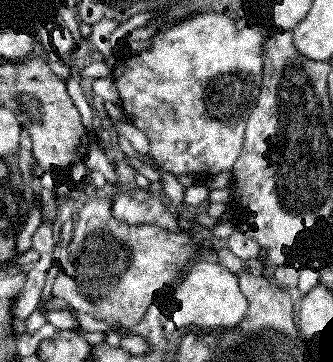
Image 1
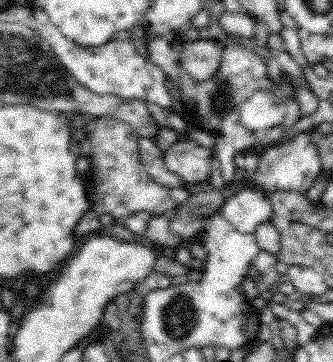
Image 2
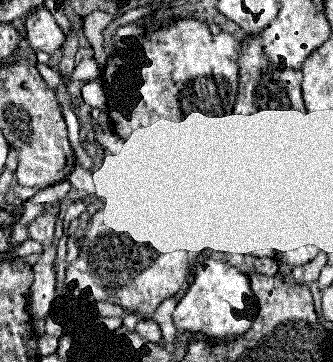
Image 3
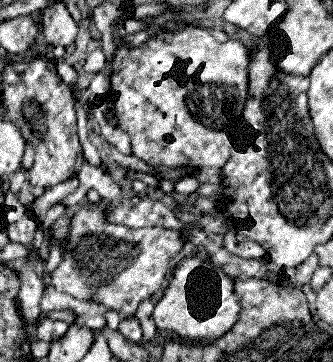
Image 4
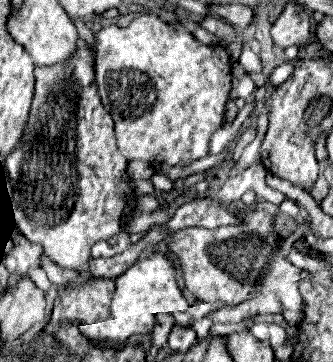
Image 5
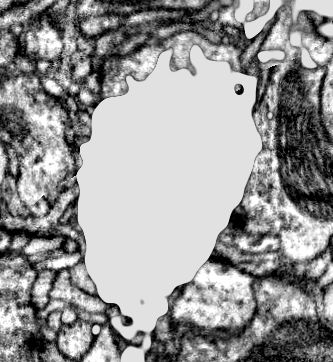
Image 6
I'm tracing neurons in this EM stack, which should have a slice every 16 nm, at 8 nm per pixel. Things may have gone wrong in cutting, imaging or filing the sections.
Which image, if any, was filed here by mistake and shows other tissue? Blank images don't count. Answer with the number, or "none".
2

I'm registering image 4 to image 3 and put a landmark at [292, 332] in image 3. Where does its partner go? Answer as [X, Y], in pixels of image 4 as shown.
[285, 332]

